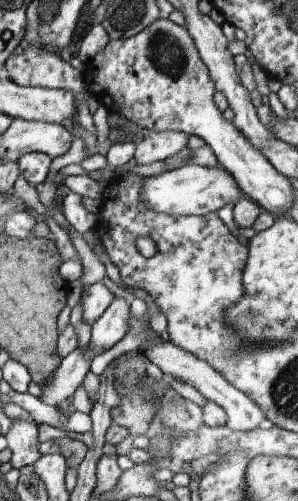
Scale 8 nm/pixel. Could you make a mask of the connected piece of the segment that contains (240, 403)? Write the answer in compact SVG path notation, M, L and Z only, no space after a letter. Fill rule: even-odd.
M166 333L158 334L151 342L149 347L141 351L149 359L162 370L165 376L171 377L176 381L182 381L194 387L201 392L209 401L215 402L221 406L227 414L227 425L235 431L251 431L260 426L260 422L264 420L265 414L260 407L241 390L238 390L233 384L230 384L215 368L212 368L206 360L200 360L191 352L175 345Z

